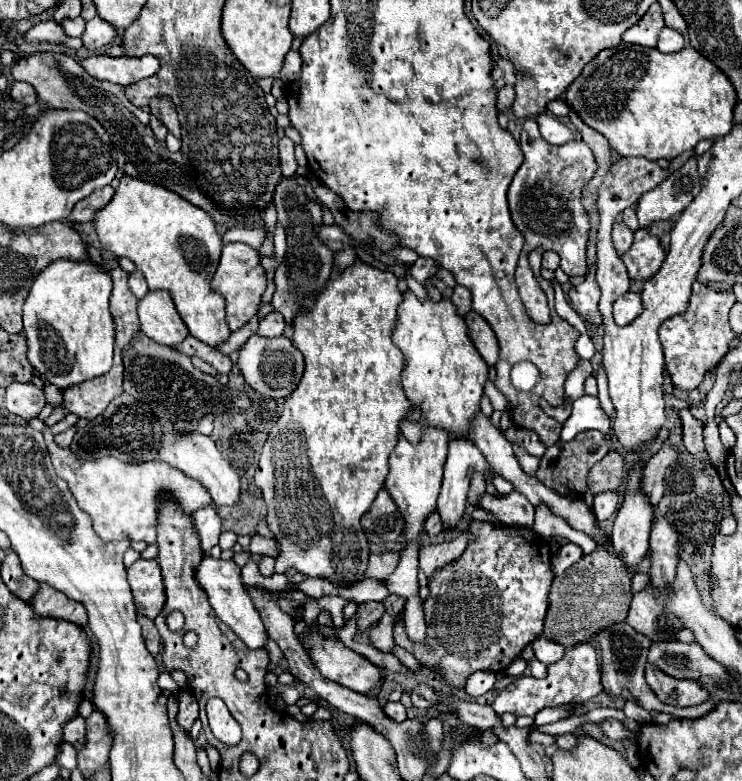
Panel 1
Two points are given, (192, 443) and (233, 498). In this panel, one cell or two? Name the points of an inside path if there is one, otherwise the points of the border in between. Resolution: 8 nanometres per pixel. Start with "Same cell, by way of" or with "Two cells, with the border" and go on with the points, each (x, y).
Same cell, by way of (212, 467)

